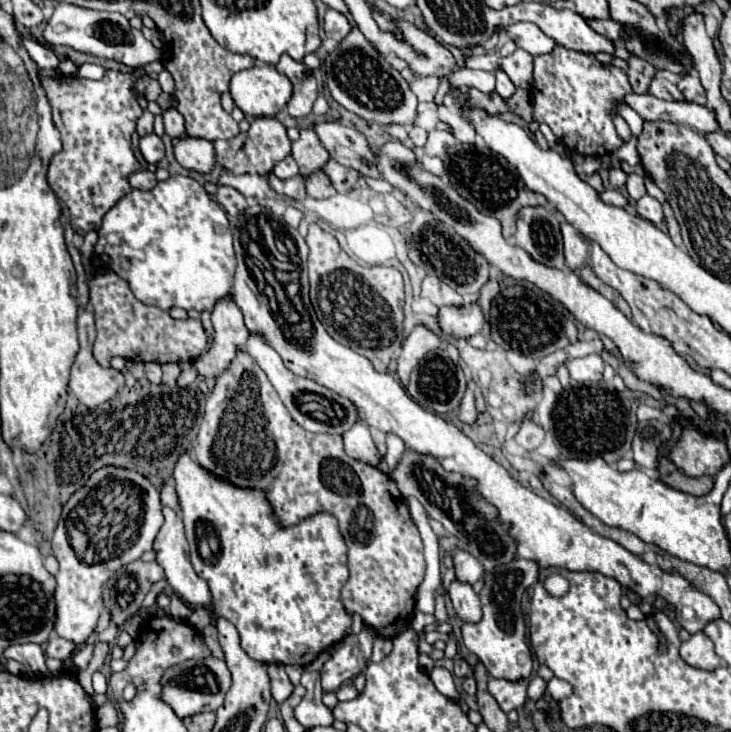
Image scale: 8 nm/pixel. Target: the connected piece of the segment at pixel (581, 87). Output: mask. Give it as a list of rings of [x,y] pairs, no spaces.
[[[558,45],[552,53],[534,57],[534,115],[540,123],[546,123],[552,129],[558,141],[584,157],[602,157],[624,145],[616,135],[608,111],[614,107],[614,99],[624,99],[630,91],[628,77],[622,69],[604,67],[592,55],[582,55]]]

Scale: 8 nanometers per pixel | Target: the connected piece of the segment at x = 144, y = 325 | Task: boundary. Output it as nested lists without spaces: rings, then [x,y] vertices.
[[[94,259],[88,263],[88,289],[90,289],[90,305],[94,311],[96,319],[96,343],[94,343],[94,359],[102,367],[110,367],[110,361],[114,357],[124,357],[128,361],[154,361],[154,363],[186,363],[186,361],[196,361],[204,351],[206,351],[206,333],[202,329],[200,319],[172,319],[166,311],[152,307],[152,305],[142,305],[134,293],[130,291],[130,285],[118,277],[108,265],[102,265]]]

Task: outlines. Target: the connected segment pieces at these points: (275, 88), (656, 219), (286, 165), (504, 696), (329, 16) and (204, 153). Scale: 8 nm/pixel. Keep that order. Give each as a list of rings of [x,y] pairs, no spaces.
[[[274,65],[250,67],[232,77],[230,93],[248,117],[274,117],[292,97],[292,83]]]
[[[644,195],[642,199],[638,199],[638,203],[636,203],[636,211],[638,211],[638,215],[640,215],[642,219],[652,221],[654,225],[660,225],[660,223],[664,221],[662,205],[660,205],[654,197],[650,197],[650,195]]]
[[[290,155],[290,157],[286,157],[286,159],[282,159],[274,169],[272,169],[272,173],[274,175],[278,175],[280,179],[288,179],[288,177],[294,177],[294,175],[298,175],[298,165],[296,165],[296,161],[294,161],[294,157]]]
[[[520,677],[516,681],[490,679],[490,693],[496,697],[502,711],[510,713],[512,709],[518,709],[524,705],[528,685],[530,685],[530,677]]]
[[[328,9],[324,15],[324,31],[326,31],[326,37],[342,41],[342,37],[346,37],[346,33],[350,31],[350,25],[342,13]]]
[[[192,135],[174,137],[172,147],[176,161],[186,169],[206,173],[214,167],[214,147],[210,141],[202,137],[192,137]]]

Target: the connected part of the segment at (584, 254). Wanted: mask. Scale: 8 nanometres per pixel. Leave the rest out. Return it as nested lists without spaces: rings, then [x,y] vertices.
[[[566,221],[560,223],[560,229],[562,229],[562,237],[564,237],[566,265],[570,269],[582,267],[586,263],[586,259],[588,259],[588,239],[582,237],[582,233],[578,233],[578,229],[574,229]]]

